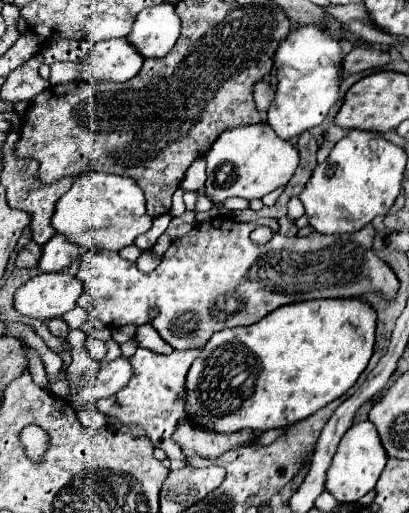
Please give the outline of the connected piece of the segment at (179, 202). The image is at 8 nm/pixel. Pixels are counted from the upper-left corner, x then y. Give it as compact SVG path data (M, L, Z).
M177 188L177 192L173 194L173 206L169 210L171 216L181 216L185 212L185 202L183 202L183 190Z

